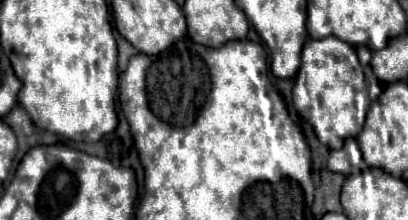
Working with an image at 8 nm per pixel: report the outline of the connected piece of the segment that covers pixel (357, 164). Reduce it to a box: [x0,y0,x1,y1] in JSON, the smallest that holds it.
[327,138,366,175]

